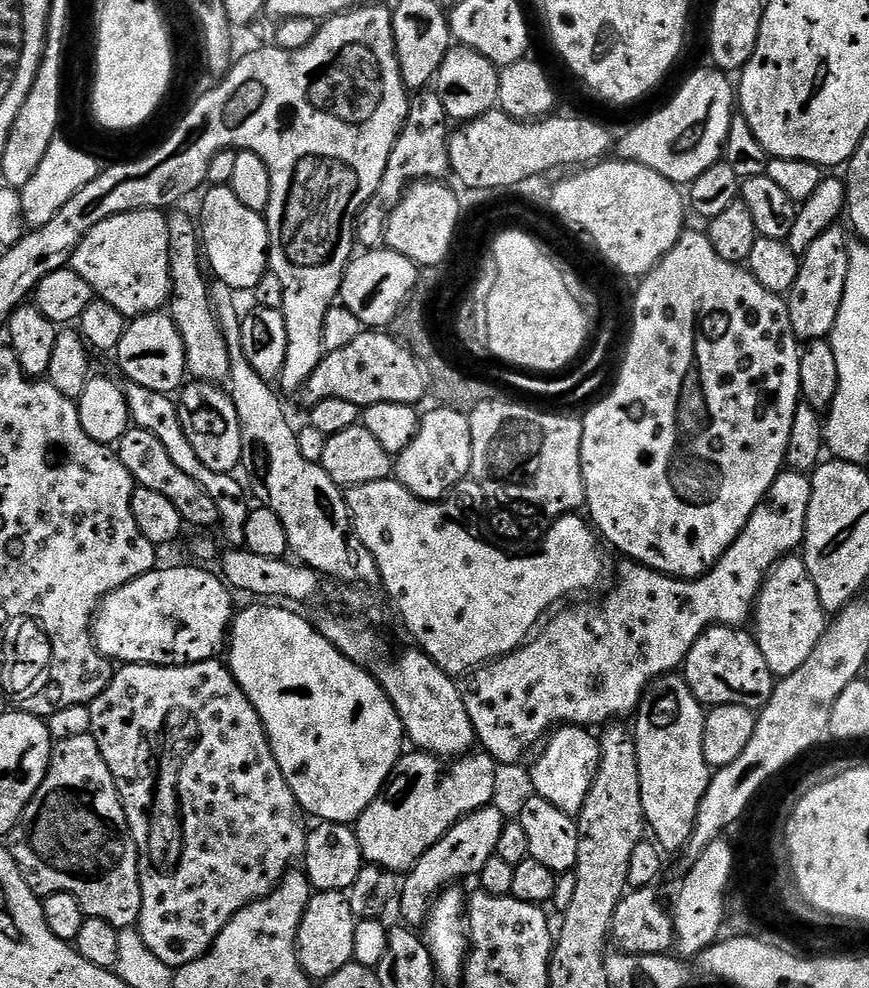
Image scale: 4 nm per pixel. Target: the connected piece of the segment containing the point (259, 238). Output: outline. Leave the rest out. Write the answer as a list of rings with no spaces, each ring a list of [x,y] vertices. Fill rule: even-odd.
[[[212,186],[204,194],[198,220],[202,225],[202,252],[206,257],[206,264],[211,275],[232,289],[256,289],[258,282],[264,277],[264,273],[269,271],[267,219],[261,213],[250,210],[250,206],[244,205],[238,199],[238,194],[234,194],[231,186]]]

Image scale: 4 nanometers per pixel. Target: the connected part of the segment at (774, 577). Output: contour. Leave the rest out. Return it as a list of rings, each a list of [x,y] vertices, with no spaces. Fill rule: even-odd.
[[[803,555],[785,556],[772,567],[760,593],[754,609],[754,637],[766,658],[766,663],[776,678],[794,674],[806,658],[810,658],[818,638],[822,638],[826,627],[826,613],[814,590],[814,582],[806,570]]]

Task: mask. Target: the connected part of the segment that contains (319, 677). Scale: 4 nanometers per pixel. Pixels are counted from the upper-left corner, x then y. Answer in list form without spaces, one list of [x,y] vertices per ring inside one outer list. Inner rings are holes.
[[[252,602],[249,608],[244,608],[235,613],[230,635],[226,641],[226,663],[232,669],[234,678],[242,686],[242,690],[250,698],[250,702],[258,710],[258,714],[264,723],[264,729],[268,735],[268,741],[272,747],[274,758],[294,794],[294,798],[300,803],[301,809],[309,817],[317,816],[315,819],[320,822],[330,824],[351,825],[374,802],[377,794],[383,790],[388,783],[388,775],[394,770],[394,766],[401,758],[406,748],[406,737],[404,727],[390,702],[390,698],[380,689],[380,683],[365,670],[360,668],[350,658],[343,656],[334,645],[321,634],[319,627],[312,624],[304,616],[299,616],[296,612],[291,612],[291,607],[280,606],[284,608],[271,608],[268,602]]]

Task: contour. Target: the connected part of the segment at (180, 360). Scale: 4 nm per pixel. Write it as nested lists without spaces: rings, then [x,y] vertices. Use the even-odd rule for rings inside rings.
[[[163,311],[149,312],[135,317],[129,323],[126,334],[122,334],[122,342],[118,342],[114,359],[120,363],[125,381],[132,381],[138,386],[146,386],[149,390],[176,394],[179,393],[186,380],[188,363],[186,350],[182,346],[182,334],[178,334],[178,326],[171,315]]]

